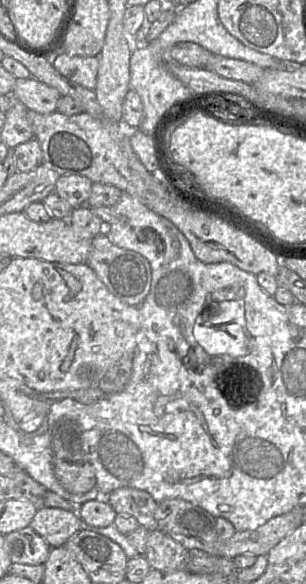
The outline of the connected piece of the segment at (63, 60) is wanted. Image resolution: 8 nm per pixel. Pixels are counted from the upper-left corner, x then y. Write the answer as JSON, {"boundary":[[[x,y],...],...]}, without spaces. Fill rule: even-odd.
{"boundary":[[[60,52],[48,59],[51,59],[54,68],[64,77],[87,89],[95,90],[99,65],[97,56],[83,57]]]}

